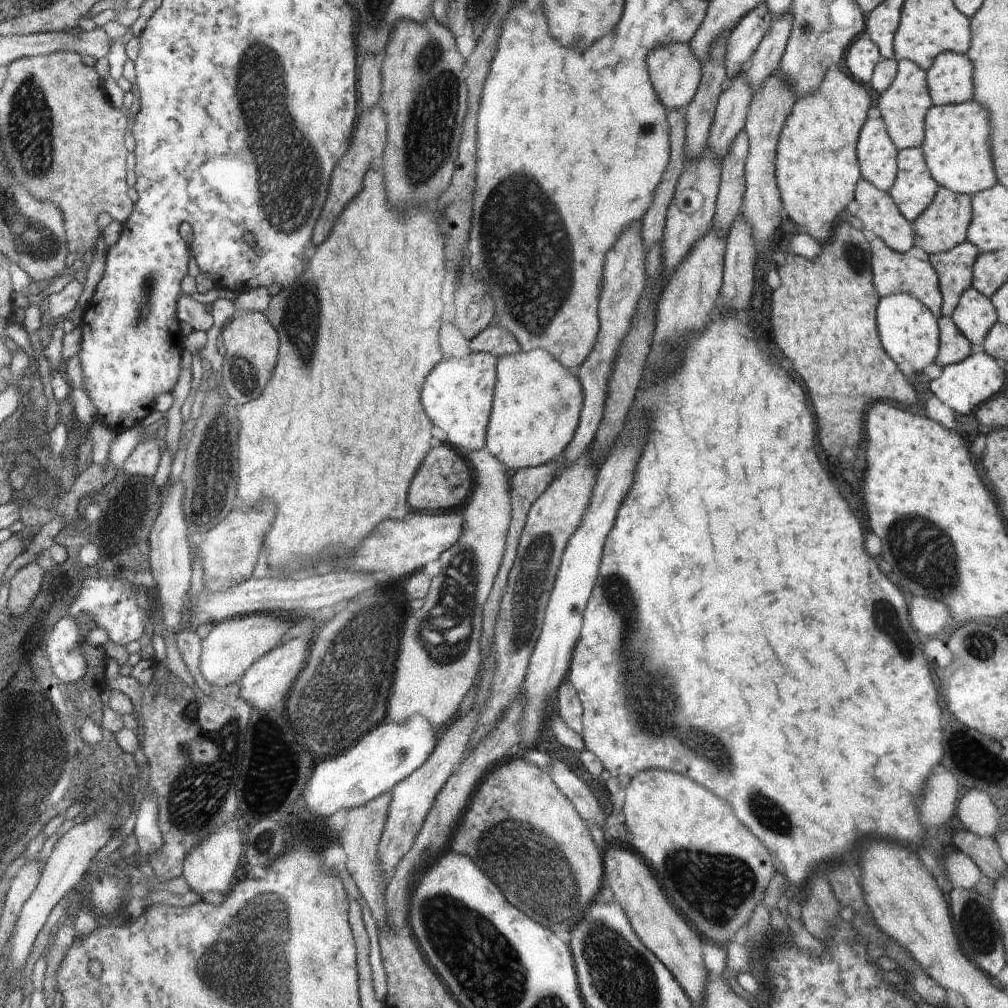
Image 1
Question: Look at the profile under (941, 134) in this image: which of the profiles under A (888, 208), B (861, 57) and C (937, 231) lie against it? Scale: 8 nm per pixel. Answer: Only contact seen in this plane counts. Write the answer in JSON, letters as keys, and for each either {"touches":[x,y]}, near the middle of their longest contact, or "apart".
{"A":"apart","B":"apart","C":{"touches":[954,191]}}

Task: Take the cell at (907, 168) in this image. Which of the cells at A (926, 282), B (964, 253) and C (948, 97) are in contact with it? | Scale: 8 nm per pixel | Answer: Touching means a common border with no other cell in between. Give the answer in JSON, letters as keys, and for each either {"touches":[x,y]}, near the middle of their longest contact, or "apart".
{"A":"apart","B":"apart","C":"apart"}

